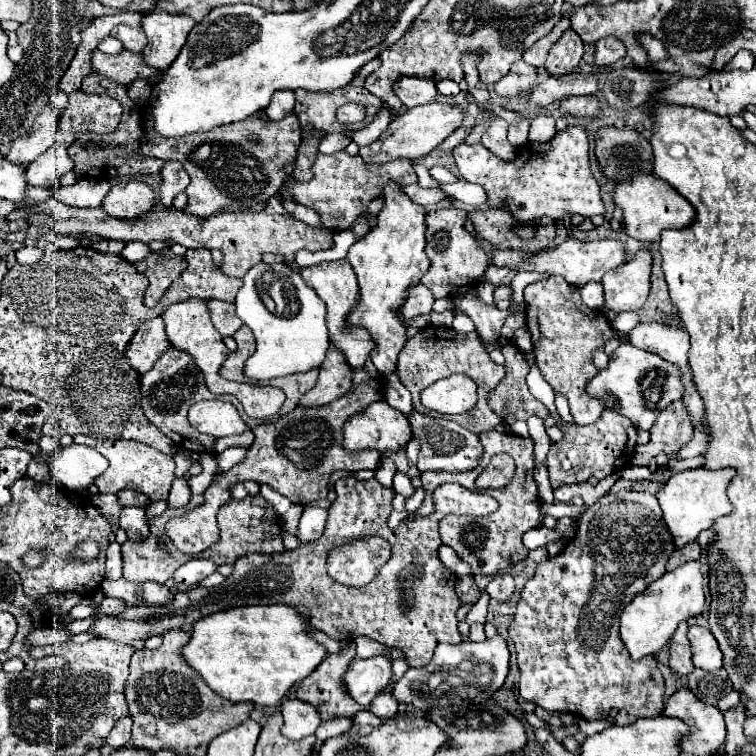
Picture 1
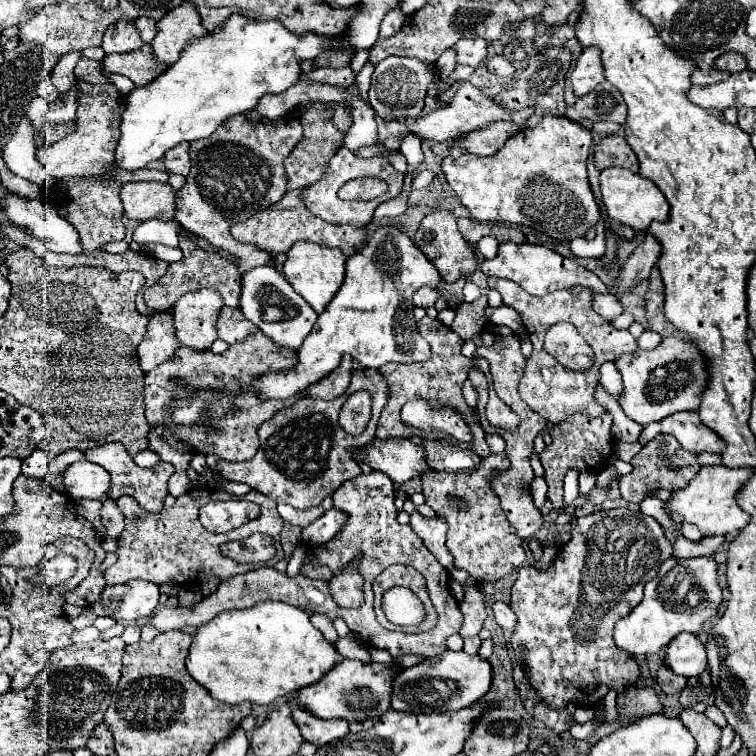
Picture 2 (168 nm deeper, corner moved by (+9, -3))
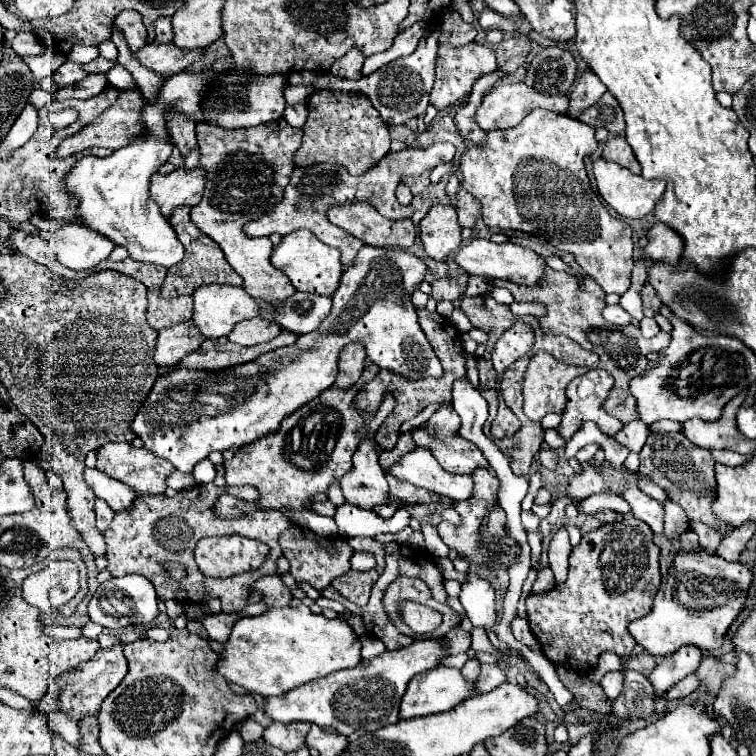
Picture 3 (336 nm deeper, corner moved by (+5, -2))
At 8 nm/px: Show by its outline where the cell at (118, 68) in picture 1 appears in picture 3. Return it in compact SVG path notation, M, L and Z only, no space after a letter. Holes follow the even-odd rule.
M149 42L141 50L133 52L133 56L155 74L161 74L163 78L173 76L185 68L189 68L197 58L201 50L181 50L175 44L157 44Z

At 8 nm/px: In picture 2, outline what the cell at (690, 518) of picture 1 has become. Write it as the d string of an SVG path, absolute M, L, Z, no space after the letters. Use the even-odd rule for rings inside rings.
M709 465L701 467L699 475L685 487L683 491L675 491L673 499L667 501L667 509L673 515L673 521L677 525L677 535L681 535L681 521L693 523L701 529L703 535L731 535L741 531L749 523L749 515L739 507L737 493L739 489L749 481L749 475L753 475L753 469L737 467L729 469L725 465Z

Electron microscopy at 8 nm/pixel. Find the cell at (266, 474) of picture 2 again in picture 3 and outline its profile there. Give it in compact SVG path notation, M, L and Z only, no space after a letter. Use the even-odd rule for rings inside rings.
M369 364L355 386L347 390L329 388L321 392L313 402L301 406L281 422L281 430L277 434L267 434L257 442L245 446L245 450L237 450L233 460L224 463L227 486L255 486L261 492L261 500L257 508L263 510L305 510L313 506L315 494L327 494L333 482L339 482L343 474L353 468L353 454L363 440L371 440L381 426L381 422L393 412L393 394L385 394L379 412L371 422L363 422L357 408L353 406L353 398L357 390L375 378L379 372L377 366ZM309 440L311 440L311 458L309 458Z

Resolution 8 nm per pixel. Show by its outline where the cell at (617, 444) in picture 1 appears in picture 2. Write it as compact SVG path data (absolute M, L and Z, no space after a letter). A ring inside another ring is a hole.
M581 413L571 415L569 419L565 419L559 425L551 425L549 427L549 435L551 435L551 445L547 445L543 449L541 463L545 467L545 481L549 485L549 501L553 503L553 509L559 511L561 509L561 497L563 497L563 477L571 467L577 467L579 471L585 469L593 469L593 467L601 467L613 451L613 439L611 439L611 413L605 413L601 417L587 417Z

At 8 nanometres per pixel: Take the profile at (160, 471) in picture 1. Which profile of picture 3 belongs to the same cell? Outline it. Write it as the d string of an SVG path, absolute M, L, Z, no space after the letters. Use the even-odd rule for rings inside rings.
M109 442L97 450L97 468L109 474L111 478L127 484L129 488L137 490L137 494L163 494L165 492L165 482L169 474L173 474L173 464L169 464L163 458L157 458L145 448L135 448L129 442Z

